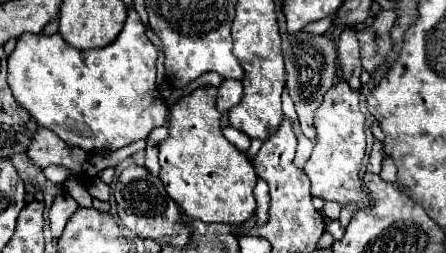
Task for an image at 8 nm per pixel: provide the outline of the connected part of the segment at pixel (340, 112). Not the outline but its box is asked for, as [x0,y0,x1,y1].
[304,83,370,205]

